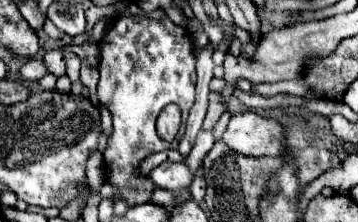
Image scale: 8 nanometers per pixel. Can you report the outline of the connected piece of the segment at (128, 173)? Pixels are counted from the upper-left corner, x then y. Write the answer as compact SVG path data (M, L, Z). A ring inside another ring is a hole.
M120 16L112 22L100 46L100 82L98 100L108 106L114 118L114 132L104 150L106 180L118 188L116 198L126 198L128 206L150 200L156 188L150 178L138 178L134 172L146 156L168 148L178 148L182 130L174 142L166 142L156 134L156 118L168 104L178 104L182 110L182 128L186 126L188 110L194 104L196 90L196 56L194 42L186 28L170 22L168 16L160 20L144 16Z

